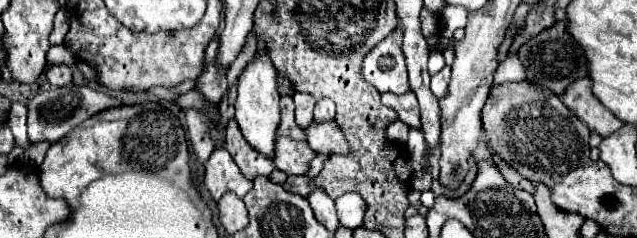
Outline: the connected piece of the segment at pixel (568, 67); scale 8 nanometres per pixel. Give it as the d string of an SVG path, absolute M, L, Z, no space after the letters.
M559 19L553 27L545 29L537 37L531 37L527 43L523 43L519 47L519 57L527 69L527 79L535 85L543 85L543 87L551 89L555 95L563 95L565 89L573 81L581 79L581 77L589 77L587 55L581 49L581 45L569 35L567 25L569 25L567 19Z

